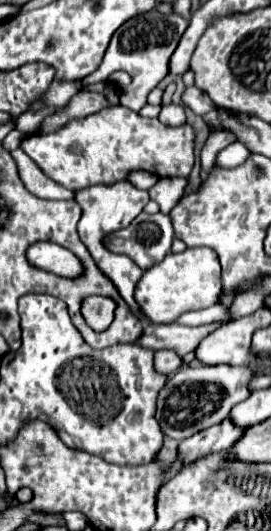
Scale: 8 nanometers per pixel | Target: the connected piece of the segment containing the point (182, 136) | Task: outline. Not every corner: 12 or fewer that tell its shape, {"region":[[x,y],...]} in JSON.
{"region":[[123,106],[21,148],[69,190],[189,176],[195,130]]}

